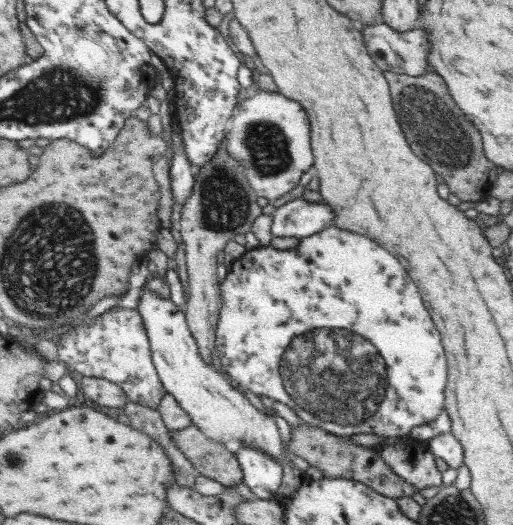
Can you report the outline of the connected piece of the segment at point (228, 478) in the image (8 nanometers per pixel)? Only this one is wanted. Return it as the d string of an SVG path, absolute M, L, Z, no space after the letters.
M194 424L180 431L172 431L171 435L177 447L197 467L198 474L227 487L243 481L245 475L235 449L214 442Z

